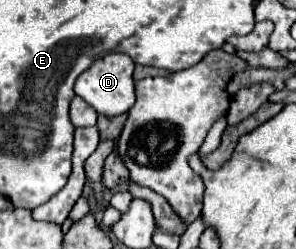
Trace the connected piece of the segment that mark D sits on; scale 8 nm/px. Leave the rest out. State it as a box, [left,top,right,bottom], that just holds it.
[74,53,134,115]

